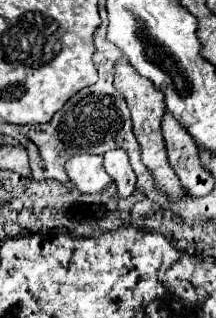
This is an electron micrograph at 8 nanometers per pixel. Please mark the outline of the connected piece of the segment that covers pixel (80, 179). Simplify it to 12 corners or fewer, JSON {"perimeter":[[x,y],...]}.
{"perimeter":[[80,154],[66,174],[80,192],[102,192],[112,178],[102,156]]}

